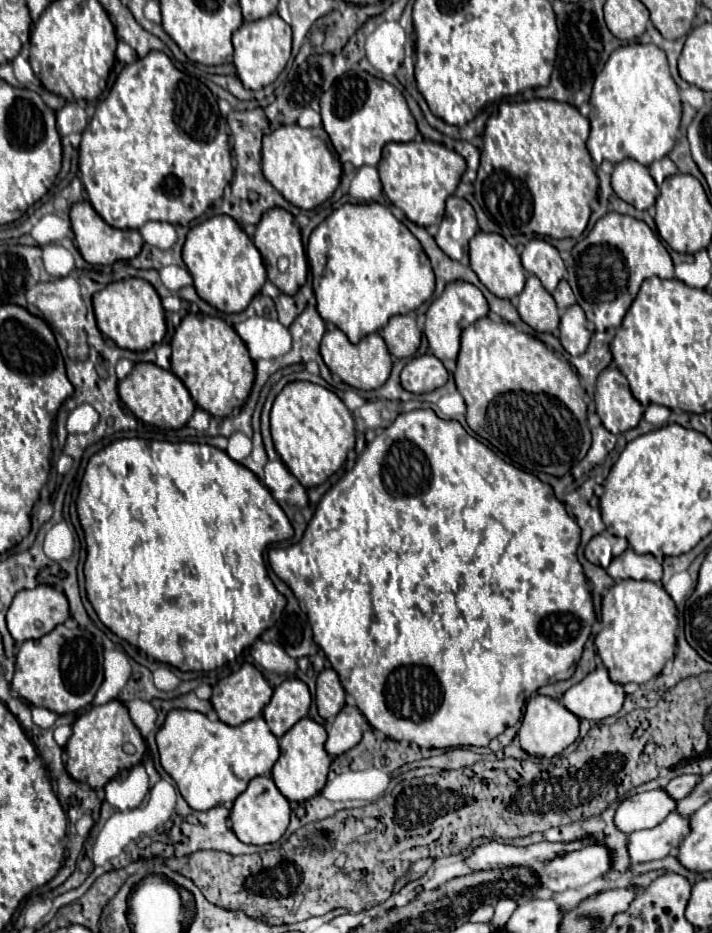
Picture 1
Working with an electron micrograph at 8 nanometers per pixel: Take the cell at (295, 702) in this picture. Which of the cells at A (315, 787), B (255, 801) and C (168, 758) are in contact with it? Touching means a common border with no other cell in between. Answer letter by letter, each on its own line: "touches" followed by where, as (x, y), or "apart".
A: touches (292, 726)
B: apart
C: touches (268, 726)

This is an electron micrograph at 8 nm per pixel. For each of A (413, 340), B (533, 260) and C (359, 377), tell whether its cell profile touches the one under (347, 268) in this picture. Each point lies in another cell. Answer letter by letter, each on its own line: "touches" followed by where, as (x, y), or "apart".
A: touches (395, 315)
B: apart
C: touches (347, 335)

